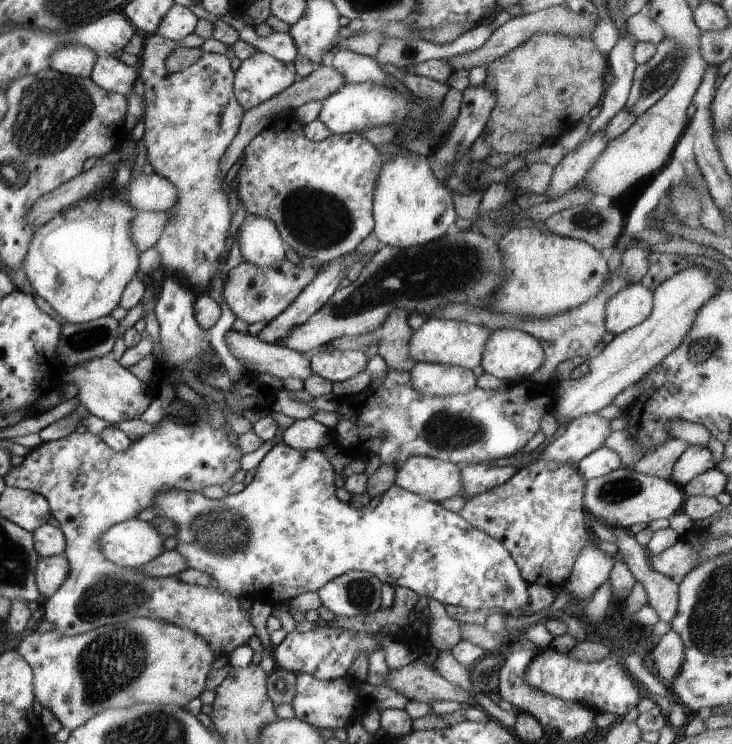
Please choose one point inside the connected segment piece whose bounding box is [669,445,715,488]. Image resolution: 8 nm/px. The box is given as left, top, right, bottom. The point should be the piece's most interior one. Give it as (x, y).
(694, 460)

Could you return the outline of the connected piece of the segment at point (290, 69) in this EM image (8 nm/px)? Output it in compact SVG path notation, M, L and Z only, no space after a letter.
M256 51L234 71L232 92L245 112L289 88L297 76L293 61L280 62Z

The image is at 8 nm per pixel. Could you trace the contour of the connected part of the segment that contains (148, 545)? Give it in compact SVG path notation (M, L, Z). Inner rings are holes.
M132 517L105 528L97 540L97 548L107 562L135 569L164 552L161 544L165 539L151 522Z

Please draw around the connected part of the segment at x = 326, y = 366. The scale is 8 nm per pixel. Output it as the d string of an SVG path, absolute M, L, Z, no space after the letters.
M325 348L309 355L311 373L338 382L362 372L368 363L362 350L339 351L337 348Z

